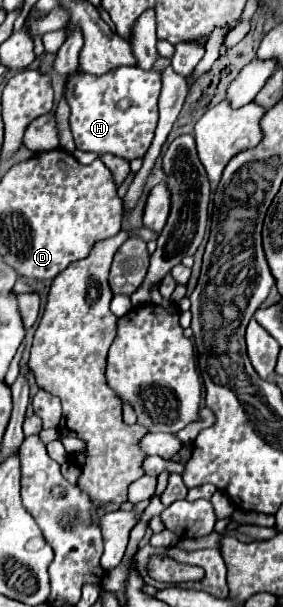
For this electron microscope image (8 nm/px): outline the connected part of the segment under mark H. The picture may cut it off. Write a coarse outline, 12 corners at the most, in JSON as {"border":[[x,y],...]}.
{"border":[[162,57],[66,85],[76,149],[144,157]]}

